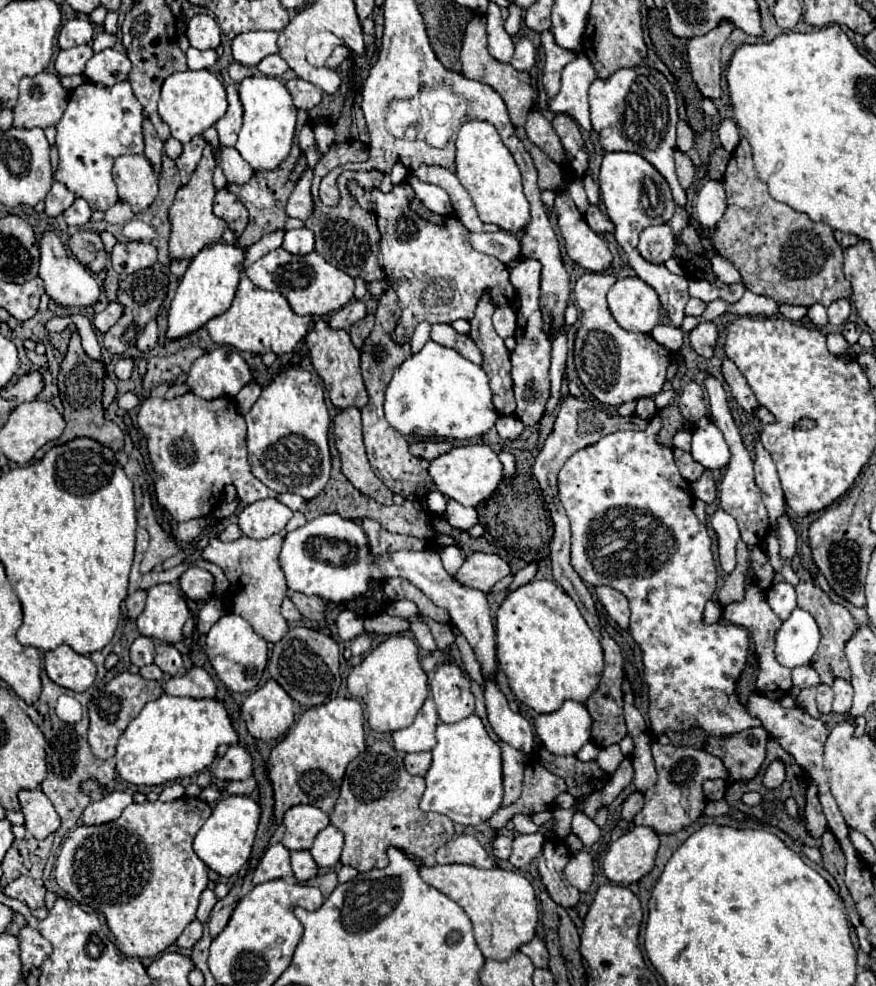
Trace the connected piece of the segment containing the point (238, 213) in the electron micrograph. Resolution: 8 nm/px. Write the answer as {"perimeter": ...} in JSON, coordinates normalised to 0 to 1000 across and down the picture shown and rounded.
{"perimeter":[[[259,190],[250,192],[248,198],[245,198],[245,208],[243,208],[243,216],[248,220],[252,220],[255,224],[259,224],[261,232],[268,236],[268,238],[275,238],[277,232],[282,230],[282,212],[280,208],[273,204],[271,198],[261,196]]]}

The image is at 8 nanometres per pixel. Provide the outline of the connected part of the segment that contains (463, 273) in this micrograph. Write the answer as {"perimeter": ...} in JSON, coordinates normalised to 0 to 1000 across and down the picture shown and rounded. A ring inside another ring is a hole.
{"perimeter":[[[449,208],[449,212],[430,212],[430,226],[435,234],[435,257],[433,265],[439,279],[446,285],[455,301],[460,315],[449,346],[467,348],[476,328],[517,328],[519,324],[540,324],[545,305],[558,297],[565,311],[588,305],[588,293],[581,287],[581,273],[561,259],[547,257],[535,246],[535,234],[519,220],[510,220],[508,228],[494,228],[483,224],[467,208]],[[508,283],[517,297],[515,299],[485,299],[485,285]]]}

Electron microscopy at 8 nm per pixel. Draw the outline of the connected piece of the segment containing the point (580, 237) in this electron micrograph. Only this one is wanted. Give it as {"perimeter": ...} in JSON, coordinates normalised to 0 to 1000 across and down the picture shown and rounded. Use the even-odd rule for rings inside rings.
{"perimeter":[[[647,192],[636,198],[631,214],[636,216],[636,228],[645,242],[647,259],[675,277],[688,277],[697,273],[700,259],[693,246],[670,228],[663,214],[659,216]]]}

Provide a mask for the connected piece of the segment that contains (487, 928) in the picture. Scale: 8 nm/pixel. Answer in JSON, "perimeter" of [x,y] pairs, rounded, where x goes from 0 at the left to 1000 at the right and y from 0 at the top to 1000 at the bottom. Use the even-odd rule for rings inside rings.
{"perimeter":[[[481,877],[481,891],[517,912],[538,932],[545,960],[556,973],[576,975],[597,956],[604,956],[613,940],[613,912],[606,896],[576,881],[545,881],[540,877]]]}

